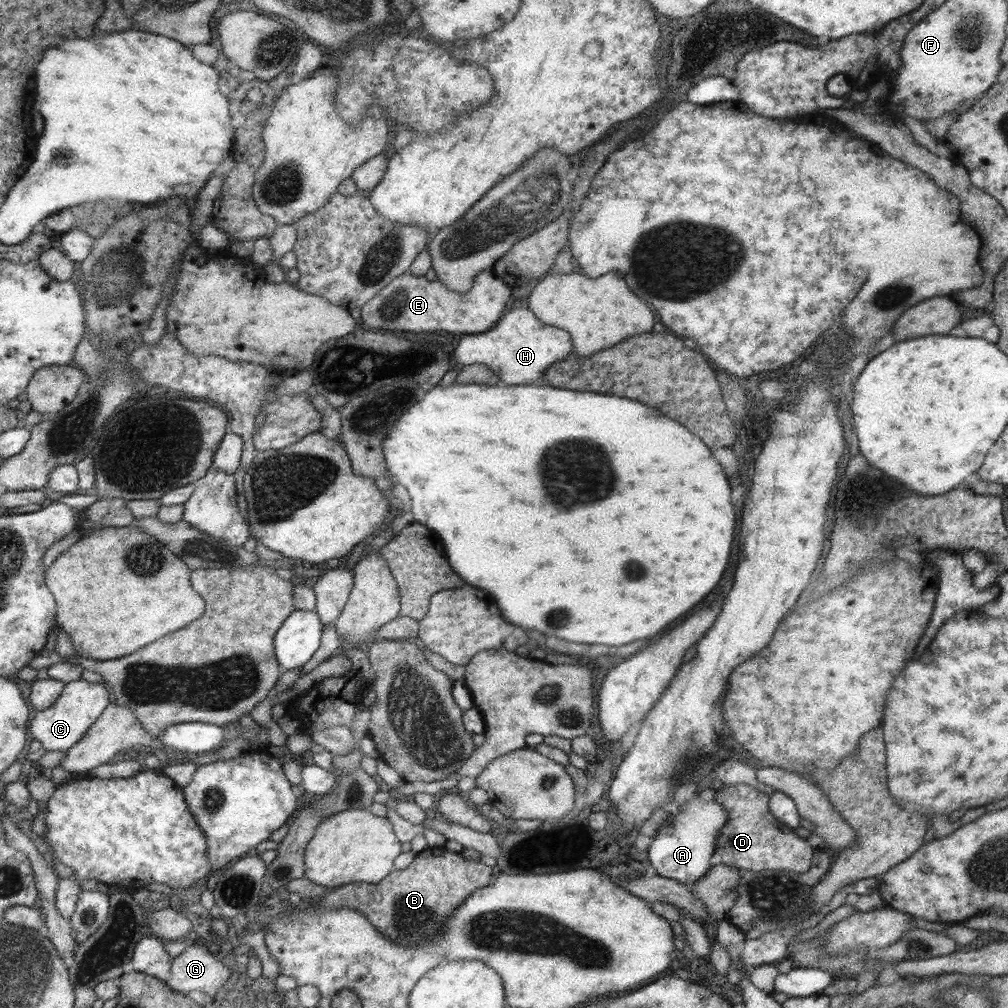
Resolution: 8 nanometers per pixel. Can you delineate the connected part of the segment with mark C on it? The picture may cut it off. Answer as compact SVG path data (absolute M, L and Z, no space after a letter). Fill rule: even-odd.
M85 679L72 682L52 708L39 711L31 722L32 739L39 740L48 751L69 752L87 736L113 702L113 693L107 684L92 683Z

